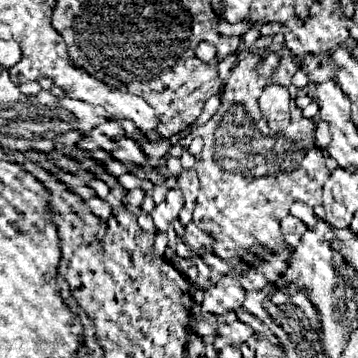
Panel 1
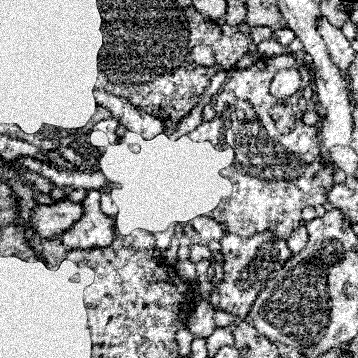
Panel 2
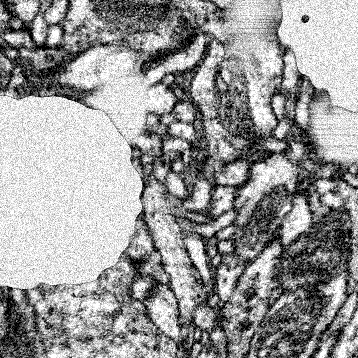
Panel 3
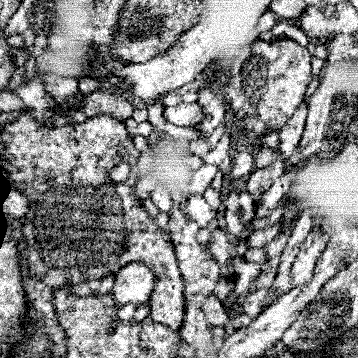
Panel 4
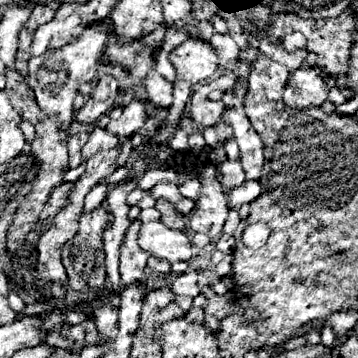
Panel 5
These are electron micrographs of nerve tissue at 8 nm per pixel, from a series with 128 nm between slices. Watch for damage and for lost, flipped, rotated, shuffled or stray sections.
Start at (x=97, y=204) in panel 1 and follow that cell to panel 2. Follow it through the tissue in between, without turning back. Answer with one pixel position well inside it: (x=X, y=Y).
(x=48, y=221)

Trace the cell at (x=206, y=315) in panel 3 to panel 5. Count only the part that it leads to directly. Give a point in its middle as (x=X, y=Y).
(x=225, y=45)

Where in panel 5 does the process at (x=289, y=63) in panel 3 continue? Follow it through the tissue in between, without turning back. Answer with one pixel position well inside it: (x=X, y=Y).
(x=97, y=139)

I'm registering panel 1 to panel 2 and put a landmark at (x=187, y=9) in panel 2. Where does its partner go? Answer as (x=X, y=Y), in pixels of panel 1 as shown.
(x=187, y=3)

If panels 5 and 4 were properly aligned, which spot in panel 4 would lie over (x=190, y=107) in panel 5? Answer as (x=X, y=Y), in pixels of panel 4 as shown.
(x=221, y=238)

